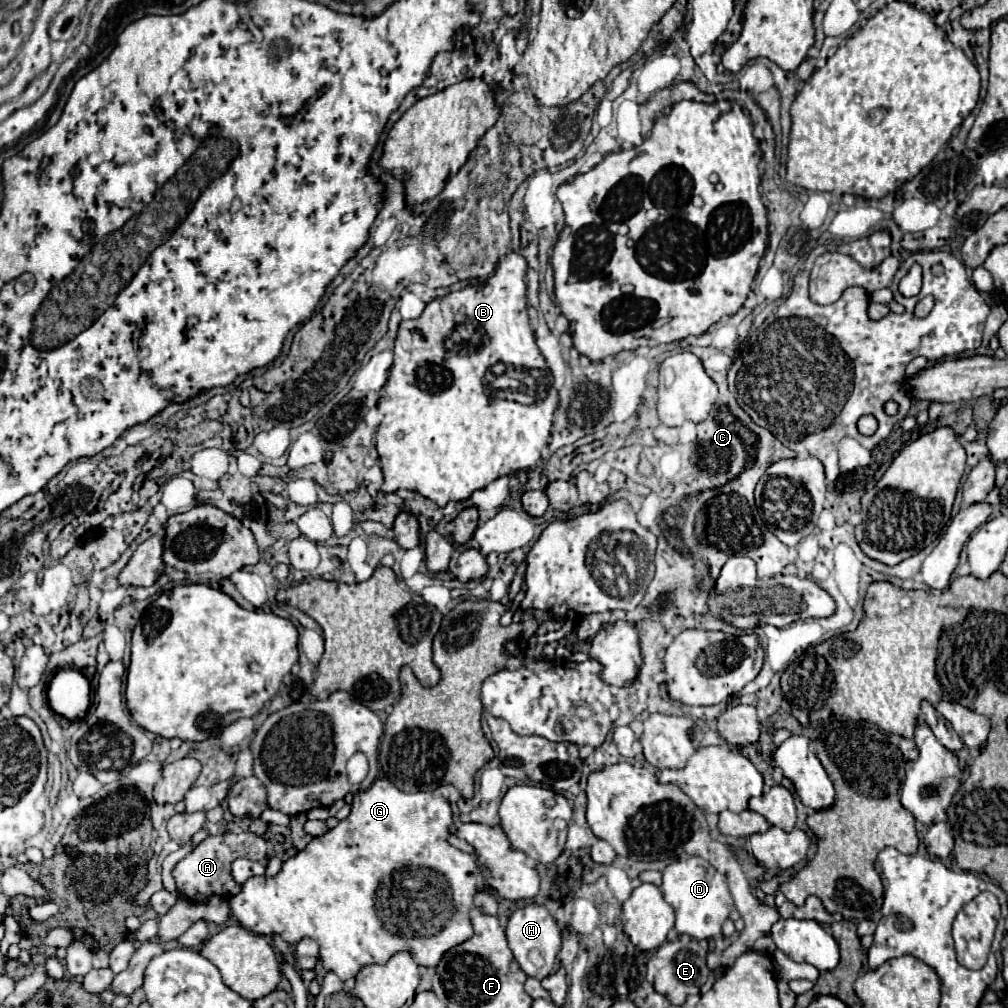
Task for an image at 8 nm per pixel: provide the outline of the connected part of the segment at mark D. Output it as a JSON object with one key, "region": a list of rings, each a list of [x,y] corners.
{"region":[[[696,855],[670,863],[664,869],[664,883],[660,885],[660,891],[676,911],[676,931],[698,941],[720,935],[728,913],[734,909],[734,899],[728,891],[726,875],[718,873],[708,861]]]}

